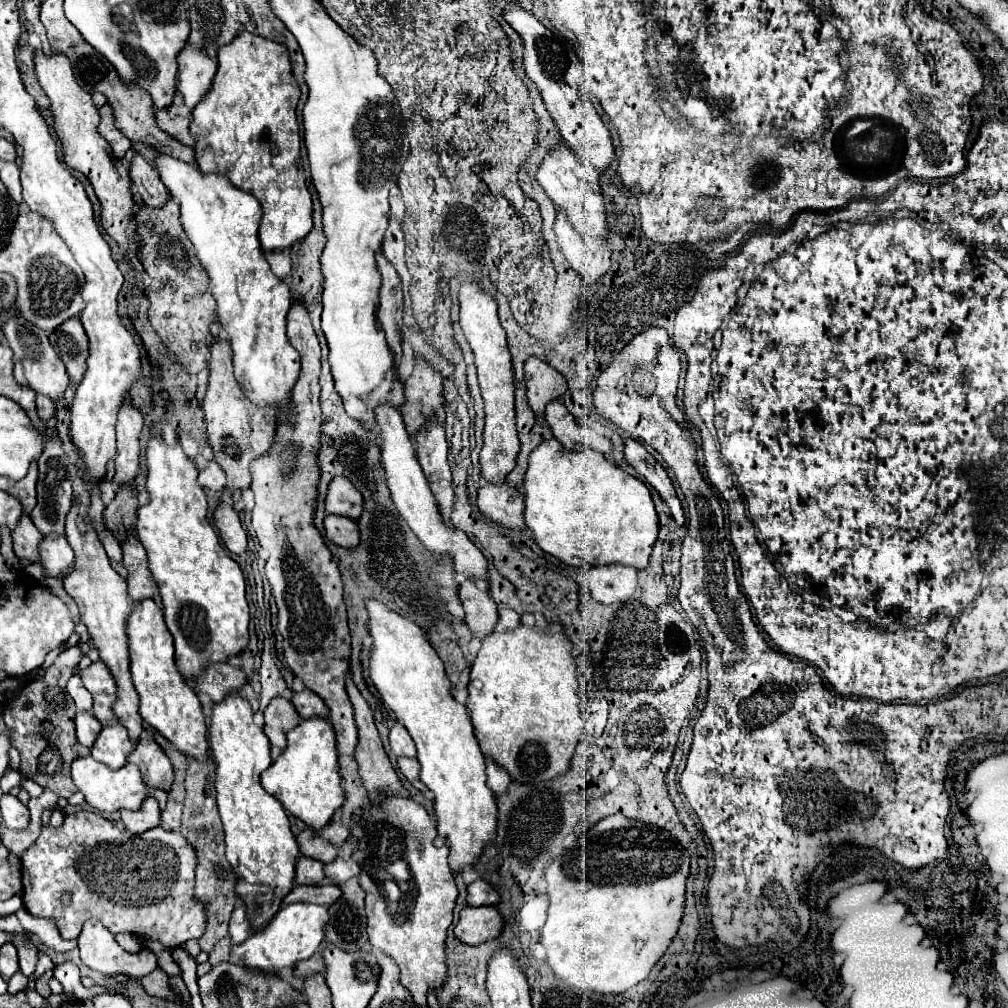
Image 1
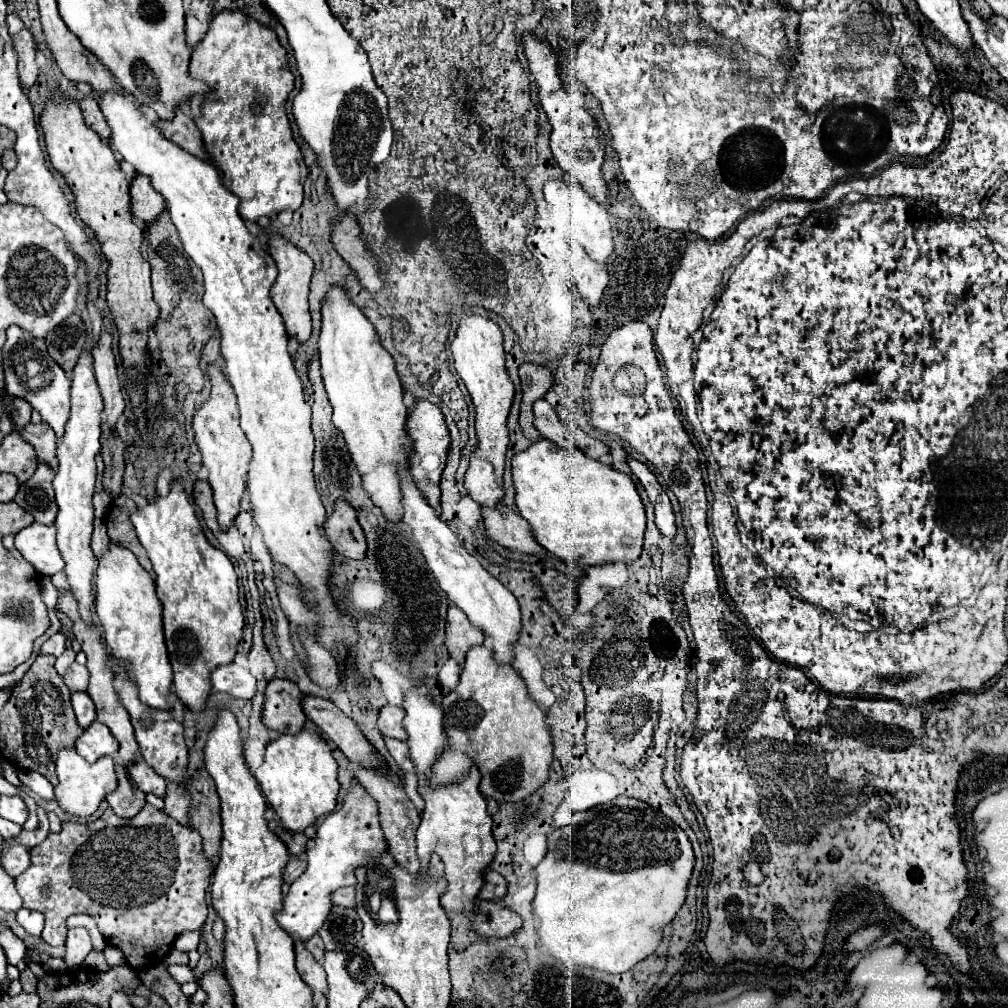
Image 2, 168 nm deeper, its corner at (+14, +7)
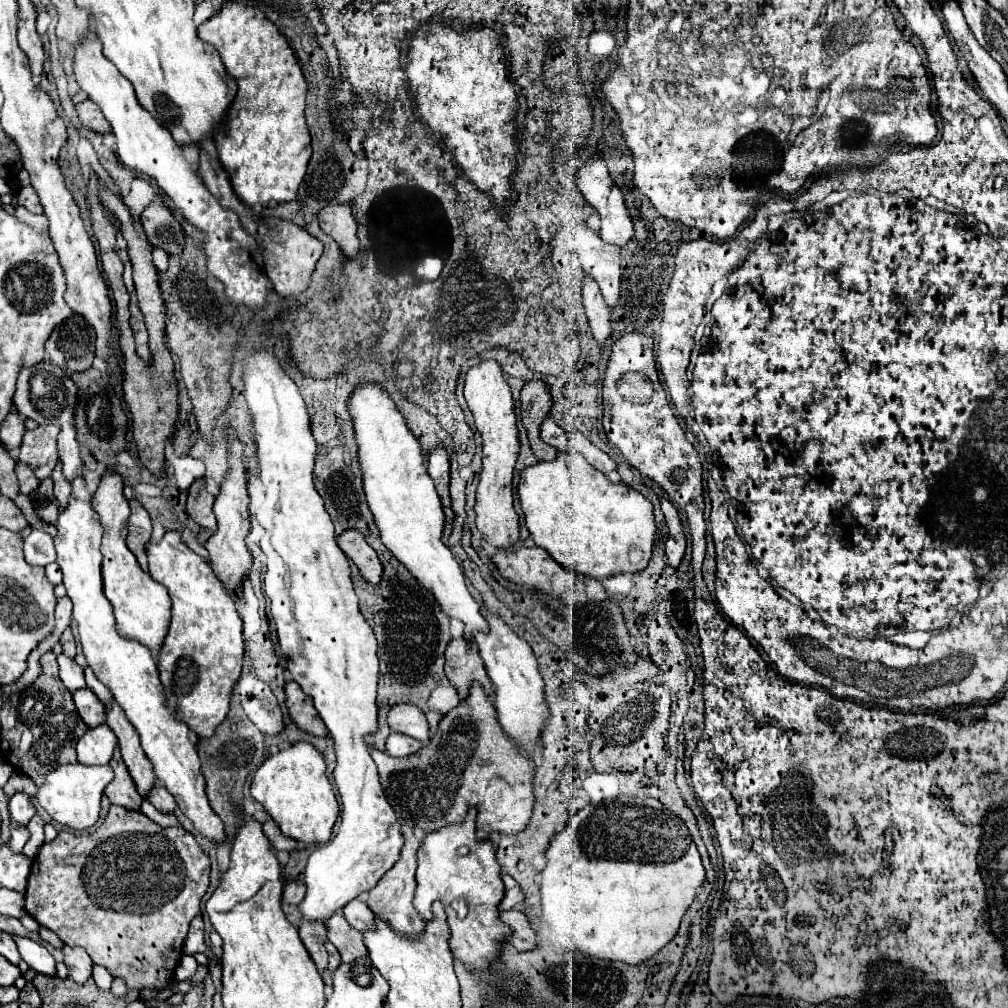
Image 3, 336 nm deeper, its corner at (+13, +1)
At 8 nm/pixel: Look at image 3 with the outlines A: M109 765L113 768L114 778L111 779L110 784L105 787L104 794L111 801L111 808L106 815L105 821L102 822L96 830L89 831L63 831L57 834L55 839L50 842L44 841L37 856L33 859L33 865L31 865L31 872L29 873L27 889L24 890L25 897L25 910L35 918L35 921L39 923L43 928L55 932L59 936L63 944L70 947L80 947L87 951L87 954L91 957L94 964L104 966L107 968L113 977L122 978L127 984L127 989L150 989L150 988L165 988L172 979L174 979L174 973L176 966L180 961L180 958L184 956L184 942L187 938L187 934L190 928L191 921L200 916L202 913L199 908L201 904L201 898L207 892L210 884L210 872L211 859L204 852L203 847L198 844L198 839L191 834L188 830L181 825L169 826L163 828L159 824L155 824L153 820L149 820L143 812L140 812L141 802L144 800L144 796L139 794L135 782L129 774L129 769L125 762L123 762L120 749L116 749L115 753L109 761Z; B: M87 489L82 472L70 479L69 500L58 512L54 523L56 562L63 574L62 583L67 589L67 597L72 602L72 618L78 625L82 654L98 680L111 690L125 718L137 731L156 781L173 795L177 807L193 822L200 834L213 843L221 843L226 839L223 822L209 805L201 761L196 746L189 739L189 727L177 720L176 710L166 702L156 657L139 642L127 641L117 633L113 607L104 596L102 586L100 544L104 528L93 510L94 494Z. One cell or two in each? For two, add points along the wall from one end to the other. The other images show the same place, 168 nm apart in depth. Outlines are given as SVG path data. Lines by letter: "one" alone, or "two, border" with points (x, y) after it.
A: two, border (112, 805), (120, 805), (126, 809), (138, 811)
B: one

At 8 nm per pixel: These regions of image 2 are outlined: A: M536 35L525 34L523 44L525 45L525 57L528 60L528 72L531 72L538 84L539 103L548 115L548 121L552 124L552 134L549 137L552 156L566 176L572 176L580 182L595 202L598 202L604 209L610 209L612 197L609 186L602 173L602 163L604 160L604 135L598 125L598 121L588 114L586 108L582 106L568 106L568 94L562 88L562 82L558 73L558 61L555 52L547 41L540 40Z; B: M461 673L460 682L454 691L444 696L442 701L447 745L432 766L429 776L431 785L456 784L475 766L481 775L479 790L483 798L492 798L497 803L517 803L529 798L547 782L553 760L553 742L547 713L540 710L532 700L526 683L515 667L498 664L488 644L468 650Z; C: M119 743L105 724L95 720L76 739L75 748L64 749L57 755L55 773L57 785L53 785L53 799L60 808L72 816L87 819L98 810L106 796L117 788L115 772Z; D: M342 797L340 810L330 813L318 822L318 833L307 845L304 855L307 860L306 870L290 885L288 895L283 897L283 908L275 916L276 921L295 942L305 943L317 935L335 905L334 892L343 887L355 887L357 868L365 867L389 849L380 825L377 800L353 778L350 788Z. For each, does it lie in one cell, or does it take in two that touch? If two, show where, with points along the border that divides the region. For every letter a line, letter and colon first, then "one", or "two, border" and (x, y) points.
A: one
B: one
C: two, border (75, 748), (90, 762), (102, 756), (112, 756), (115, 758)
D: one

